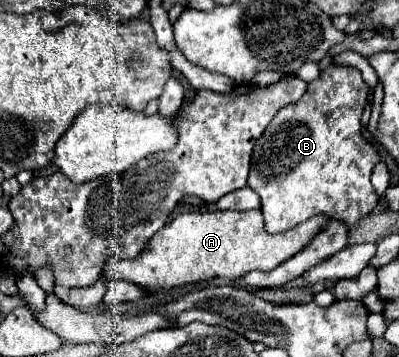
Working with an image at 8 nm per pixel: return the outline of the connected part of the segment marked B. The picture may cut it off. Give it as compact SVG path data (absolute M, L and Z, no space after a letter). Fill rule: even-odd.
M329 65L321 71L319 79L311 81L307 93L293 105L283 107L255 143L249 187L261 197L261 213L265 217L267 233L283 233L313 215L327 215L329 219L353 225L369 215L377 205L377 193L371 185L373 167L381 161L373 143L361 135L361 115L369 101L369 85L363 81L361 71L355 67Z

